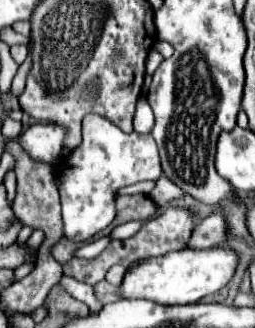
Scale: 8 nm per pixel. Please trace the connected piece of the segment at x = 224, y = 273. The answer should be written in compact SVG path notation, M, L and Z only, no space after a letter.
M217 245L211 249L183 249L163 257L145 259L131 267L119 287L119 295L125 299L151 299L159 305L187 305L217 293L235 275L237 253L229 245Z

